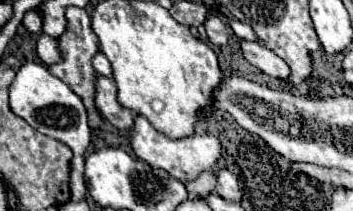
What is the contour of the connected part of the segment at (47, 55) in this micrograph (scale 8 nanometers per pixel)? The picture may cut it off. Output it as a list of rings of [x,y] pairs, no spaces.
[[[41,34],[39,36],[39,40],[37,40],[37,54],[39,54],[39,58],[45,64],[55,64],[57,60],[61,60],[57,40],[51,38],[51,36],[47,36],[47,34]]]

